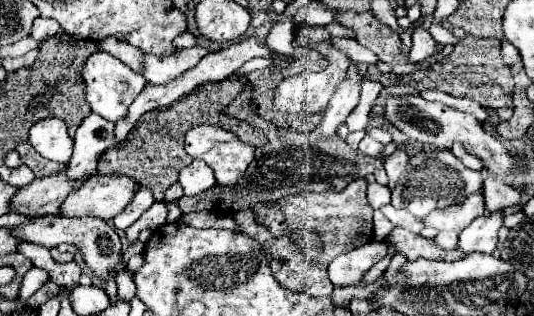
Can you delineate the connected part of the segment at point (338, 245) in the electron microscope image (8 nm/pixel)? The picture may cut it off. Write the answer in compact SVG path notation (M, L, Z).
M365 179L351 181L343 191L325 191L325 193L309 193L301 191L277 201L283 215L289 221L287 235L275 239L263 225L257 225L253 219L251 209L237 211L233 215L237 223L237 231L245 233L259 241L265 249L267 261L273 269L273 277L277 283L289 291L309 293L313 297L323 297L333 291L333 283L327 277L327 265L337 257L343 255L361 243L365 243L373 229L373 209L365 197Z

